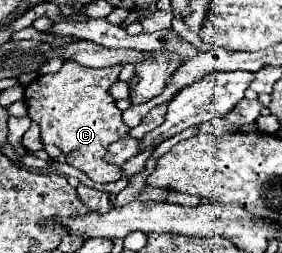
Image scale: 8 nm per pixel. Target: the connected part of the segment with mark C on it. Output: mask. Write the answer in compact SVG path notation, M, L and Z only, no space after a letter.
M63 62L57 74L37 76L25 88L27 116L39 124L43 144L57 146L63 154L69 156L69 164L87 172L93 182L117 182L123 176L123 168L107 164L103 156L113 142L119 142L129 134L129 128L121 120L121 110L115 106L115 100L107 94L109 86L117 82L117 76L123 66L113 68L85 68L75 62Z

